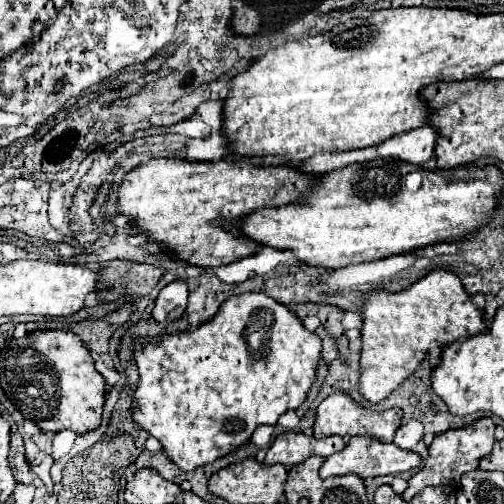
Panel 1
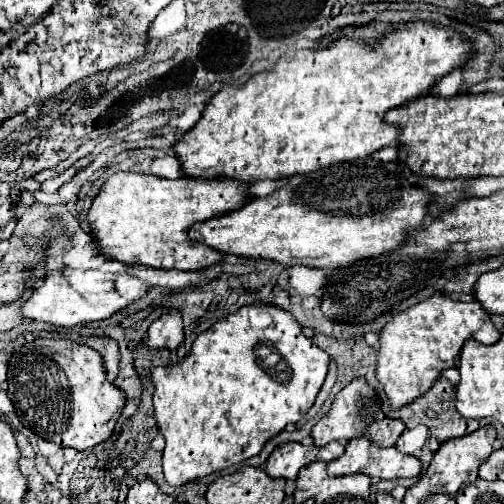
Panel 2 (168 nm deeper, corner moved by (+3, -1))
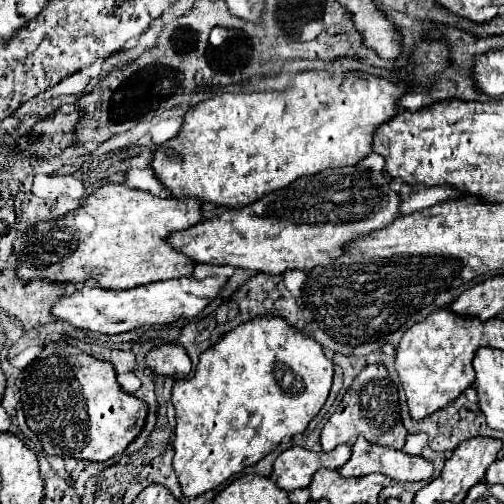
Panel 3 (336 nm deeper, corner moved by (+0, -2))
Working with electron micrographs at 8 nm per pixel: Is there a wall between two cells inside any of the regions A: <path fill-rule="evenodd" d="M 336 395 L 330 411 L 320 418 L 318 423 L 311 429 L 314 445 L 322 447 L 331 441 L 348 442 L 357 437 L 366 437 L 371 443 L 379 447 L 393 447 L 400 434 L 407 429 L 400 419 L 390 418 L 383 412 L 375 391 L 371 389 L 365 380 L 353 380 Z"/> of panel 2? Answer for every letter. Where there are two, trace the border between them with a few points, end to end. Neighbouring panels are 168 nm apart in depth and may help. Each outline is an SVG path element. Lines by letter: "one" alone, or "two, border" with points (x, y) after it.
A: one

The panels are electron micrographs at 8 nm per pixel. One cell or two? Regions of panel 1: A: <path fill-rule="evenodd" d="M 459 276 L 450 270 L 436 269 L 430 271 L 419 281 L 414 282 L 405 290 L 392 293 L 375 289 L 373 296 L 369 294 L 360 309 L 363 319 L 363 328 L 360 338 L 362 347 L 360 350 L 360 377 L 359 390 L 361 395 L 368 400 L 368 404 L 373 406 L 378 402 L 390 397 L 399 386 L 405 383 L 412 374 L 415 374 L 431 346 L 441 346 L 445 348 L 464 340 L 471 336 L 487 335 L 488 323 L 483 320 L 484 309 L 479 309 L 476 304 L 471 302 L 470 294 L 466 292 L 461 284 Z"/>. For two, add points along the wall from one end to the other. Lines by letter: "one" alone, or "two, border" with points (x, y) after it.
A: one

